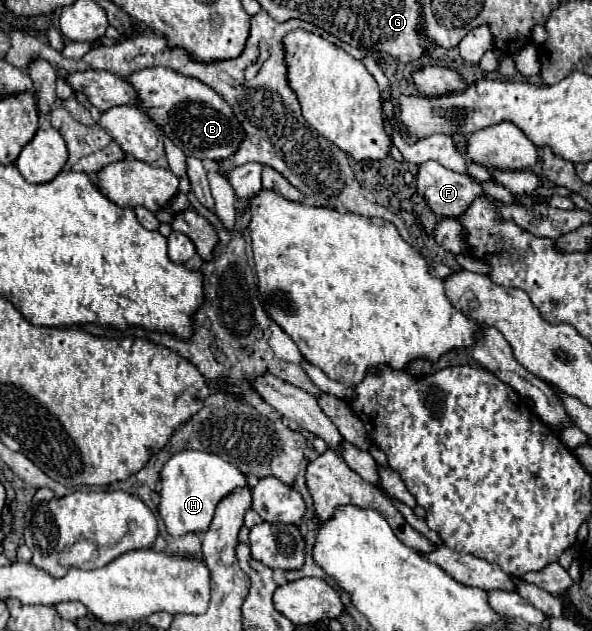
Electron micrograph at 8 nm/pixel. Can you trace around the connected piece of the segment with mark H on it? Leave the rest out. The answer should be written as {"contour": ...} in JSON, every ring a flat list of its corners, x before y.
{"contour":[[180,451,160,471,160,503,158,513,172,537,206,531,214,517,214,509,226,493,246,485,246,477,228,461,204,451]]}

